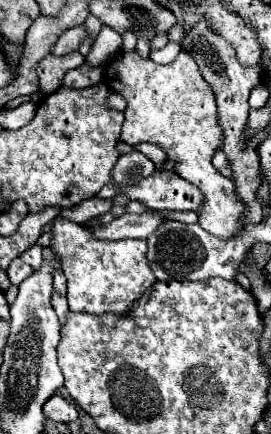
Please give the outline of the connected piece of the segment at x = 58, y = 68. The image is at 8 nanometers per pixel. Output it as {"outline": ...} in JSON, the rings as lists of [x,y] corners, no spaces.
{"outline":[[[78,51],[62,55],[62,57],[58,57],[58,55],[44,57],[44,61],[40,61],[40,65],[38,65],[38,77],[40,77],[42,93],[50,95],[56,89],[60,89],[66,71],[76,69],[80,65],[82,65],[82,55]]]}

